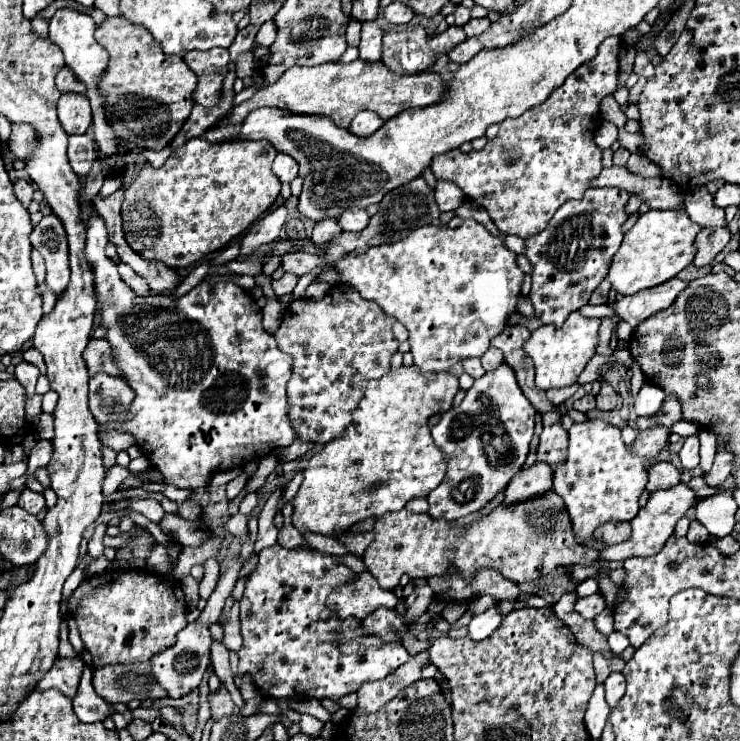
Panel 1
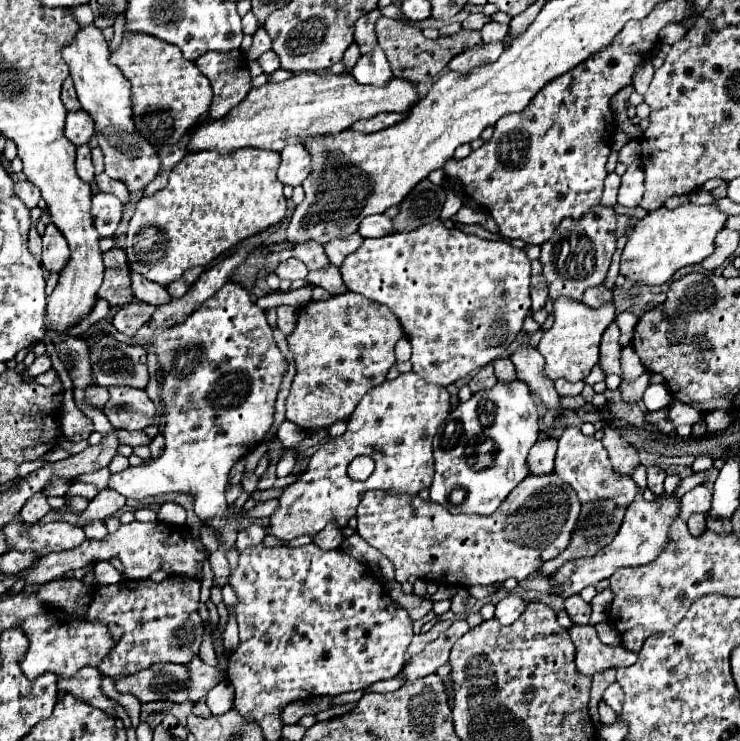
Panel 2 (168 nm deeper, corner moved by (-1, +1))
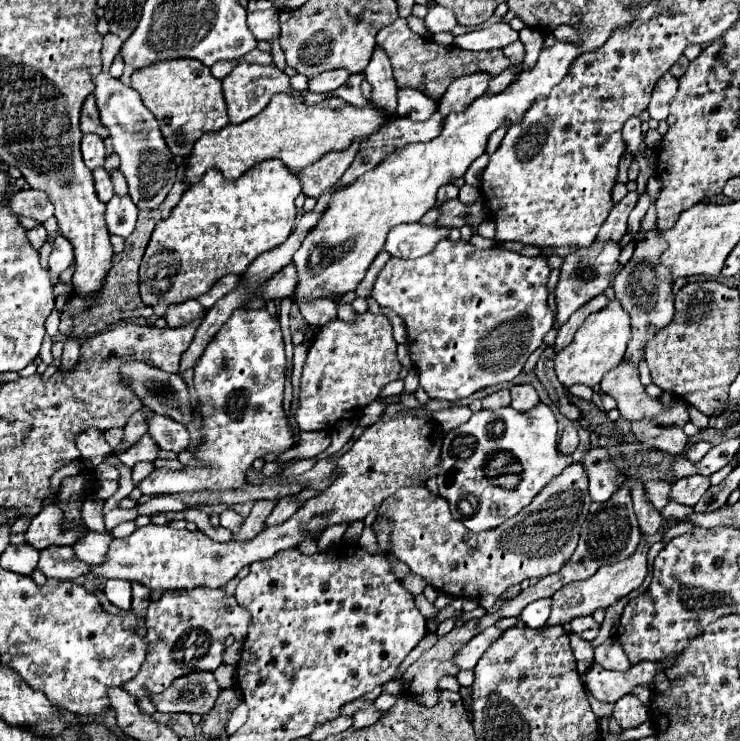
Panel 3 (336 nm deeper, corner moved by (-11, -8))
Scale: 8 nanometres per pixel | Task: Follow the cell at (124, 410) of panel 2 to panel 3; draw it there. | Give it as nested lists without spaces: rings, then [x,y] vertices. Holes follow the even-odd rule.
[[[148,413],[146,423],[148,423],[148,435],[160,449],[180,453],[182,449],[188,447],[190,435],[182,423],[158,413]]]

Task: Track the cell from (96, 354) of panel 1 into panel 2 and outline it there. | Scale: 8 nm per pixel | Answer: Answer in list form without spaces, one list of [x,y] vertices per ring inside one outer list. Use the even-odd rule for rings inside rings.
[[[112,336],[90,346],[92,372],[100,386],[130,386],[146,390],[150,372],[142,346],[122,344]]]

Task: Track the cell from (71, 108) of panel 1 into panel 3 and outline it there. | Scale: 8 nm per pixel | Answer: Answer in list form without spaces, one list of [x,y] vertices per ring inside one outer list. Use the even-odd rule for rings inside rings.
[[[86,133],[82,137],[82,155],[84,155],[84,163],[86,163],[88,169],[102,167],[104,165],[104,159],[106,159],[104,139],[100,139],[100,135]]]

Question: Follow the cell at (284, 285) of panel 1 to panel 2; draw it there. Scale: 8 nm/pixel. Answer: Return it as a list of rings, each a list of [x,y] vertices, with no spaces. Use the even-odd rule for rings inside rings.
[[[330,266],[330,268],[326,268],[326,270],[310,272],[310,274],[308,274],[308,280],[310,280],[312,284],[316,284],[316,286],[322,286],[322,288],[328,290],[330,294],[344,294],[344,292],[348,292],[348,290],[346,290],[346,284],[342,282],[340,272],[338,272],[334,266]]]

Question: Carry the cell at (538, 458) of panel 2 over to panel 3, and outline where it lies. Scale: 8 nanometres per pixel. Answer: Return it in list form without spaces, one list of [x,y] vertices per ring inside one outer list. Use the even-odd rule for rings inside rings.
[[[568,425],[562,431],[560,443],[558,443],[558,453],[560,455],[572,455],[578,447],[578,433],[576,433],[576,425]]]

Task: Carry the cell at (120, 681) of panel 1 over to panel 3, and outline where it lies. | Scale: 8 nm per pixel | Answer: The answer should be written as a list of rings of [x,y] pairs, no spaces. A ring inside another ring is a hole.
[[[194,671],[178,677],[172,685],[156,695],[148,695],[162,713],[198,713],[206,715],[212,711],[220,687],[210,671]]]

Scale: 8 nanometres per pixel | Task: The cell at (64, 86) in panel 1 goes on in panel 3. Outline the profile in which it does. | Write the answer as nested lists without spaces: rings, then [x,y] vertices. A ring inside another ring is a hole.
[[[88,95],[86,101],[84,101],[84,105],[82,105],[80,129],[82,129],[82,133],[96,133],[102,139],[108,137],[108,131],[104,131],[104,127],[100,127],[100,117],[96,115],[96,103],[94,103],[92,95]]]

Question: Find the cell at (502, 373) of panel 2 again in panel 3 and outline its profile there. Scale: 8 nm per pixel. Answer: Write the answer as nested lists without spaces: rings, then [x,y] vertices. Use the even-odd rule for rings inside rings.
[[[522,383],[522,385],[512,385],[510,387],[512,393],[512,403],[510,407],[514,407],[516,411],[528,411],[530,407],[534,407],[540,399],[538,393],[534,391],[534,387],[530,383]]]

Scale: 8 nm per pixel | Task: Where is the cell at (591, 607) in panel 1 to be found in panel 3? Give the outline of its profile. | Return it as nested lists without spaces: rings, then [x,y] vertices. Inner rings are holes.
[[[590,615],[570,621],[570,631],[578,633],[582,639],[588,639],[588,641],[592,641],[598,635],[598,629],[600,629],[600,625]]]

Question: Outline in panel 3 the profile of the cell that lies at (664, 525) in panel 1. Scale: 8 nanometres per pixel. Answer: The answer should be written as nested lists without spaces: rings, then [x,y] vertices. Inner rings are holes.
[[[644,535],[636,547],[636,551],[618,561],[618,563],[612,563],[612,565],[604,565],[600,567],[592,577],[584,579],[584,581],[574,581],[574,583],[566,583],[562,589],[558,589],[554,595],[552,595],[552,613],[550,613],[550,619],[548,619],[548,625],[564,625],[568,621],[572,621],[574,617],[580,617],[580,615],[592,615],[594,609],[602,607],[606,609],[608,605],[612,605],[614,601],[622,599],[624,595],[628,595],[630,591],[638,589],[644,579],[648,577],[648,549],[650,545],[644,541]]]

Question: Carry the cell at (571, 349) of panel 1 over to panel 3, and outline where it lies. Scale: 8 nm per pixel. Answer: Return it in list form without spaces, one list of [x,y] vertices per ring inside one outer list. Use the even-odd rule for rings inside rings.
[[[612,299],[608,307],[604,307],[602,311],[588,315],[582,327],[576,331],[574,341],[556,353],[554,367],[556,367],[558,381],[564,387],[570,387],[576,383],[594,387],[596,383],[602,381],[604,373],[612,371],[622,361],[628,339],[630,339],[630,317],[624,311],[624,307],[616,299]]]

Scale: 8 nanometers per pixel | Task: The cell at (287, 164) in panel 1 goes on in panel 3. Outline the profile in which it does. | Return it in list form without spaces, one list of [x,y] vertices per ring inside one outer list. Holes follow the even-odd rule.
[[[360,141],[352,143],[352,147],[348,147],[344,151],[330,151],[316,163],[298,171],[298,179],[302,183],[302,193],[308,197],[320,197],[326,189],[334,187],[340,181],[340,177],[344,175],[344,171],[350,167],[358,147],[360,147]]]

